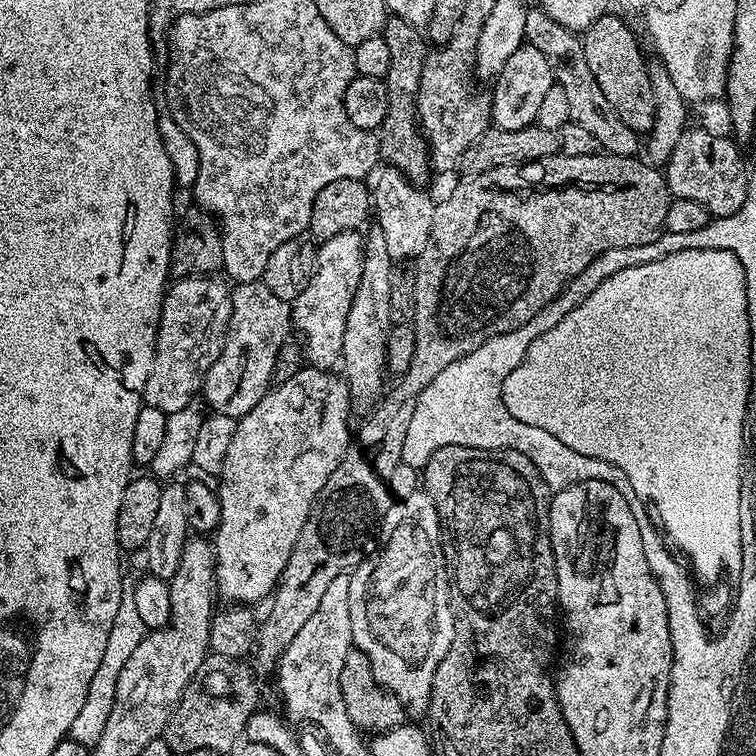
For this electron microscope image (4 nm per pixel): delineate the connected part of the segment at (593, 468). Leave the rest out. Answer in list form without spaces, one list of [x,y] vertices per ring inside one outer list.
[[[468,358],[462,364],[442,370],[442,374],[438,374],[438,378],[434,378],[434,382],[422,390],[418,406],[414,406],[414,418],[410,418],[410,426],[406,430],[406,442],[402,442],[403,463],[414,466],[417,470],[423,469],[437,448],[446,446],[509,448],[526,454],[526,458],[532,460],[532,465],[552,494],[574,486],[580,480],[611,481],[617,475],[616,468],[610,462],[602,462],[602,458],[590,458],[586,454],[578,454],[578,450],[570,450],[570,446],[556,444],[552,434],[538,430],[538,426],[532,426],[531,433],[526,434],[522,440],[510,438],[508,434],[512,434],[512,424],[516,424],[516,420],[508,418],[512,422],[502,422],[504,408],[486,410],[486,404],[482,406],[482,394],[486,398],[482,384],[476,386],[470,382],[470,372],[480,376],[480,366],[474,360],[476,358]]]

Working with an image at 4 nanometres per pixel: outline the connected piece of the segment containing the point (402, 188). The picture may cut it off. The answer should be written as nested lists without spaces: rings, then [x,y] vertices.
[[[384,166],[379,172],[375,177],[376,188],[374,184],[371,189],[375,227],[382,234],[386,250],[390,250],[393,261],[415,261],[422,254],[422,250],[426,250],[426,242],[430,242],[436,204],[424,193],[425,189],[421,185],[411,184],[398,169]]]

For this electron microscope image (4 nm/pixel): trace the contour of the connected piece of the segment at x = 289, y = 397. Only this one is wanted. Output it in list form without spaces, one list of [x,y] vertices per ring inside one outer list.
[[[302,366],[294,378],[269,388],[250,414],[237,419],[234,438],[230,441],[230,450],[226,450],[226,462],[218,477],[220,524],[214,533],[216,582],[219,595],[228,599],[225,601],[256,606],[263,596],[264,599],[271,597],[276,591],[290,550],[294,550],[294,542],[298,542],[298,534],[302,534],[302,526],[306,526],[306,518],[310,518],[310,510],[322,486],[326,486],[326,478],[344,460],[350,443],[348,416],[348,383],[343,375]]]

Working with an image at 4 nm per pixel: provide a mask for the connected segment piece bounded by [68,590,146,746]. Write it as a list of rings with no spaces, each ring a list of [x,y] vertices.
[[[126,590],[118,602],[118,614],[114,617],[114,626],[110,626],[110,638],[106,641],[102,660],[98,662],[98,670],[94,670],[94,678],[90,678],[90,688],[86,690],[86,700],[82,702],[82,710],[78,710],[68,731],[68,736],[74,742],[91,746],[98,742],[98,738],[102,738],[102,730],[106,730],[106,718],[110,718],[110,710],[114,706],[118,674],[122,666],[126,666],[126,658],[134,654],[134,650],[142,642],[145,634],[146,627],[134,604],[134,592]]]

